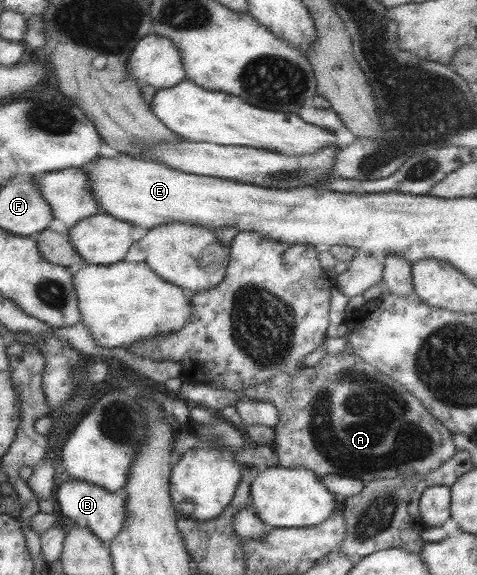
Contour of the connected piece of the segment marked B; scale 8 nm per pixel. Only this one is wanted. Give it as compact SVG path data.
M71 477L56 486L57 501L61 507L61 513L69 517L75 526L90 529L101 541L109 545L112 539L121 531L125 521L125 498L123 495L107 491L98 485L86 481L79 481Z

